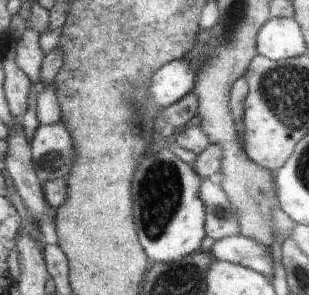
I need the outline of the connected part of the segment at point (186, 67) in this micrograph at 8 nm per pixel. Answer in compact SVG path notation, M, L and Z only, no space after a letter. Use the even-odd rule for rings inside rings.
M185 57L166 63L152 75L150 94L153 101L163 109L193 91L195 84L194 69L188 57Z

